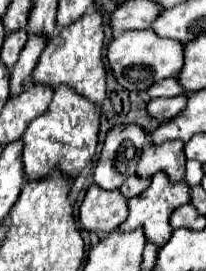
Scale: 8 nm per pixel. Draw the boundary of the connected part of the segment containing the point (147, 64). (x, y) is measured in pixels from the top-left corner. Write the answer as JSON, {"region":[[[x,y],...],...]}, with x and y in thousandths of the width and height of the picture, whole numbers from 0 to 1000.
{"region":[[[738,103],[718,111],[631,111],[602,125],[553,133],[553,148],[524,162],[515,214],[524,236],[573,295],[573,310],[641,339],[709,339],[748,295],[786,295],[806,280],[854,280],[883,251],[883,162],[854,148],[806,148],[757,133]]]}

